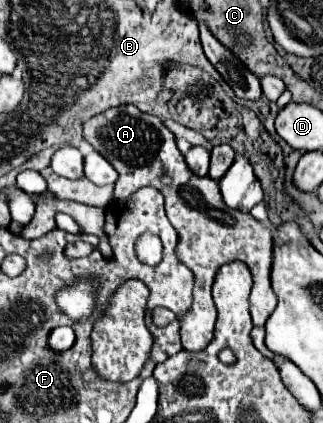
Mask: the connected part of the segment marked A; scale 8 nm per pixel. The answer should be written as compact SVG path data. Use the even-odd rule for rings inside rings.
M122 105L108 109L84 123L84 139L100 151L112 167L120 173L114 197L118 201L128 201L138 187L154 187L166 199L166 213L178 235L178 255L184 265L194 273L194 301L188 313L178 317L182 347L186 351L202 351L214 337L216 305L212 299L212 285L218 269L232 261L244 261L252 273L254 285L250 293L250 315L254 325L264 325L276 307L276 295L270 285L270 265L272 265L272 233L258 219L248 213L230 209L220 195L218 181L226 169L234 163L234 149L230 145L218 145L212 149L210 177L194 175L180 149L176 147L174 135L164 127L164 123L148 113L142 113L134 105Z

